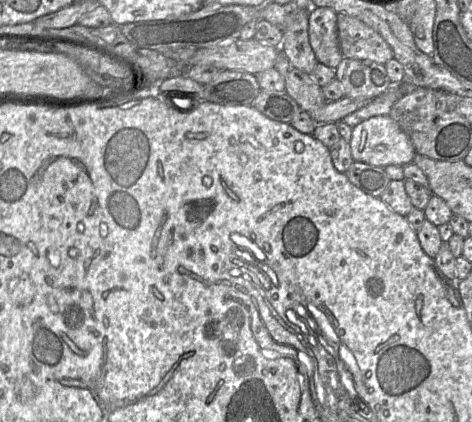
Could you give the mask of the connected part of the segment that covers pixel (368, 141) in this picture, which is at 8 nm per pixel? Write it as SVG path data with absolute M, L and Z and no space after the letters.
M390 115L373 116L352 129L349 141L354 161L374 166L413 163L415 148Z

